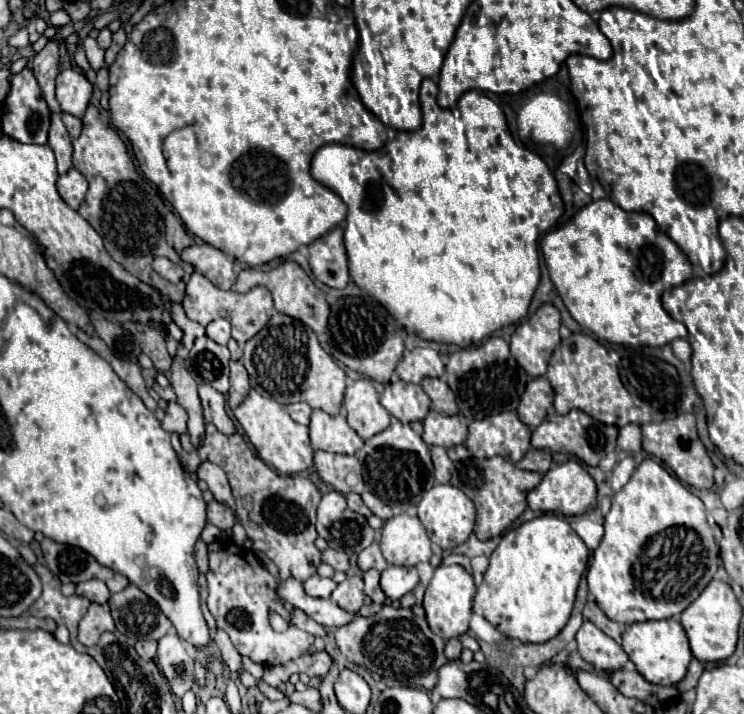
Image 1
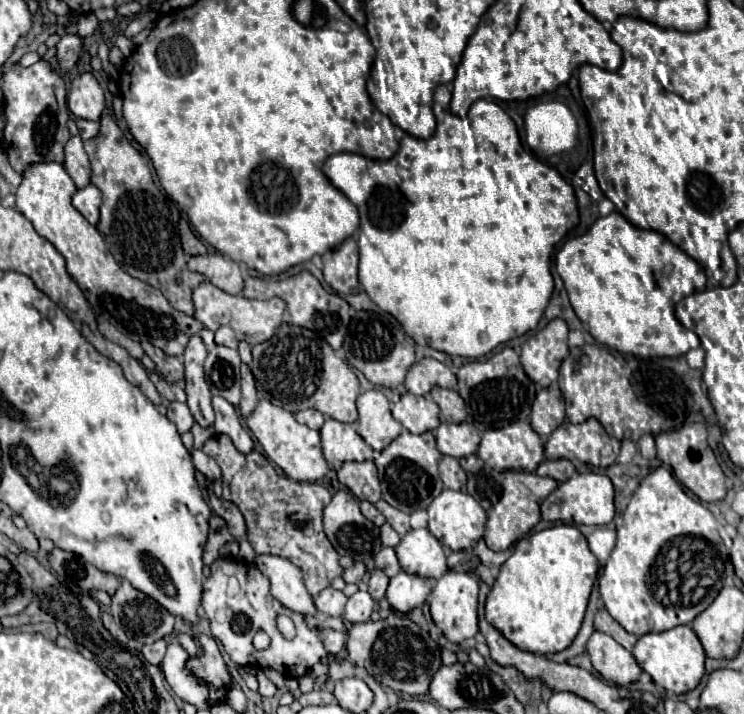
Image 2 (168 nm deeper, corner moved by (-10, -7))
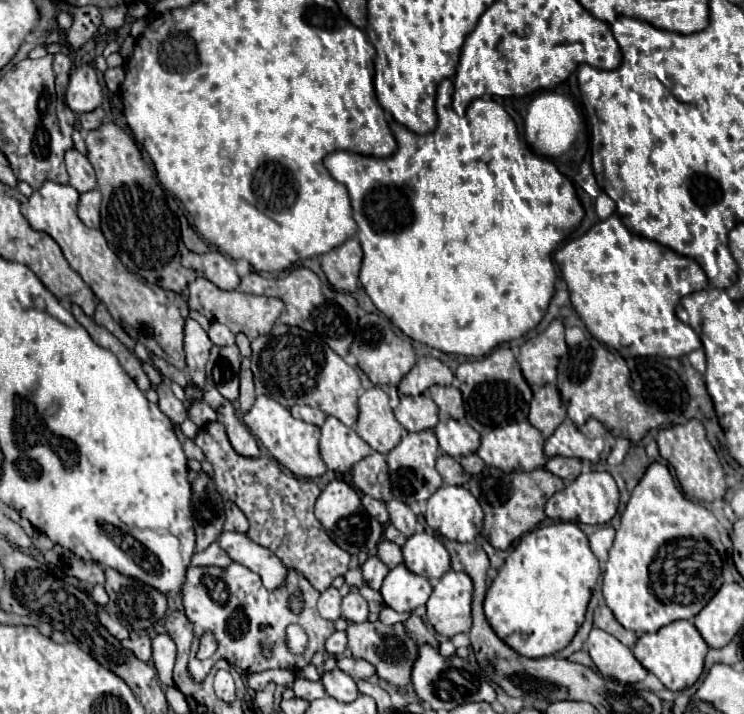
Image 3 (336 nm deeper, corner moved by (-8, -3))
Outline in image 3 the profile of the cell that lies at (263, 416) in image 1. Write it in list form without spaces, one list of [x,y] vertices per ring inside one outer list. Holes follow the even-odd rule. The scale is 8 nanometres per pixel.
[[[259,396],[253,404],[253,408],[245,414],[243,422],[247,428],[261,440],[261,444],[271,452],[271,456],[283,464],[287,470],[291,470],[299,478],[319,478],[327,472],[325,462],[319,454],[319,428],[313,424],[307,424],[303,420],[297,420],[291,416],[287,408],[283,408],[279,402],[275,402],[269,396]]]

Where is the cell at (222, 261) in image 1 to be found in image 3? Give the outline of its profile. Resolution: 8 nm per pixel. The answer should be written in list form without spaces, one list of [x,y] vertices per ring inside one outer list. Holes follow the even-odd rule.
[[[217,250],[207,254],[183,254],[183,266],[193,268],[199,276],[205,276],[221,290],[235,290],[239,286],[239,276],[235,272],[235,264],[231,258],[223,256]]]

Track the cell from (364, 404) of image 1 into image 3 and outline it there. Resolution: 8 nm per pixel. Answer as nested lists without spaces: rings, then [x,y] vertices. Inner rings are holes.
[[[373,386],[359,396],[359,420],[355,432],[377,452],[387,454],[399,440],[403,426],[395,420],[389,396]]]

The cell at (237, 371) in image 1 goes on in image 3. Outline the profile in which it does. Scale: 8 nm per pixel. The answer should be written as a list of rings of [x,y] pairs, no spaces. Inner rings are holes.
[[[243,358],[243,366],[239,372],[241,378],[241,394],[239,394],[239,402],[241,402],[241,412],[245,414],[253,402],[255,402],[255,388],[253,388],[253,374],[249,370],[249,360]]]

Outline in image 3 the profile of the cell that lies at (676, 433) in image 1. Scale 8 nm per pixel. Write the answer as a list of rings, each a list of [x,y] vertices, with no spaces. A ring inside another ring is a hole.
[[[689,420],[687,424],[663,428],[657,434],[657,444],[661,458],[665,458],[673,468],[675,476],[683,488],[683,492],[693,498],[693,500],[703,500],[703,502],[713,502],[717,498],[725,496],[727,484],[725,484],[725,474],[721,468],[721,462],[705,438],[705,428],[699,420]]]

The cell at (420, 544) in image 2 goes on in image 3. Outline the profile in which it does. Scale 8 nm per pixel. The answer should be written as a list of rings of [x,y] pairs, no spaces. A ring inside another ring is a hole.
[[[417,530],[413,536],[407,538],[403,544],[403,564],[425,578],[441,578],[449,566],[449,554],[443,542],[427,534],[425,530]]]

